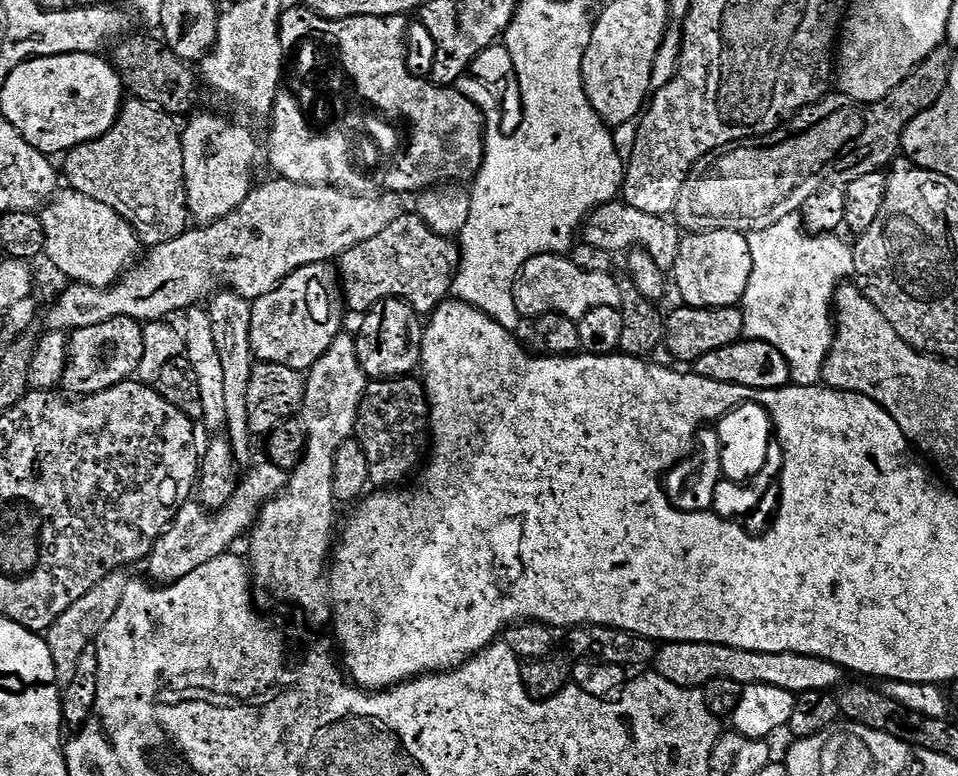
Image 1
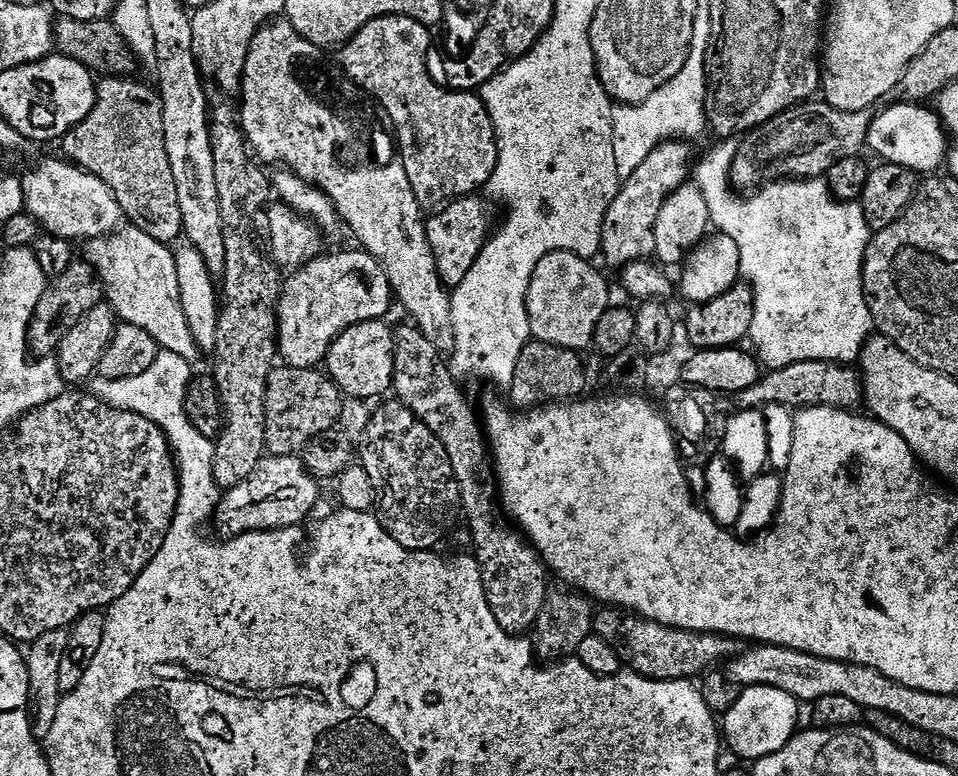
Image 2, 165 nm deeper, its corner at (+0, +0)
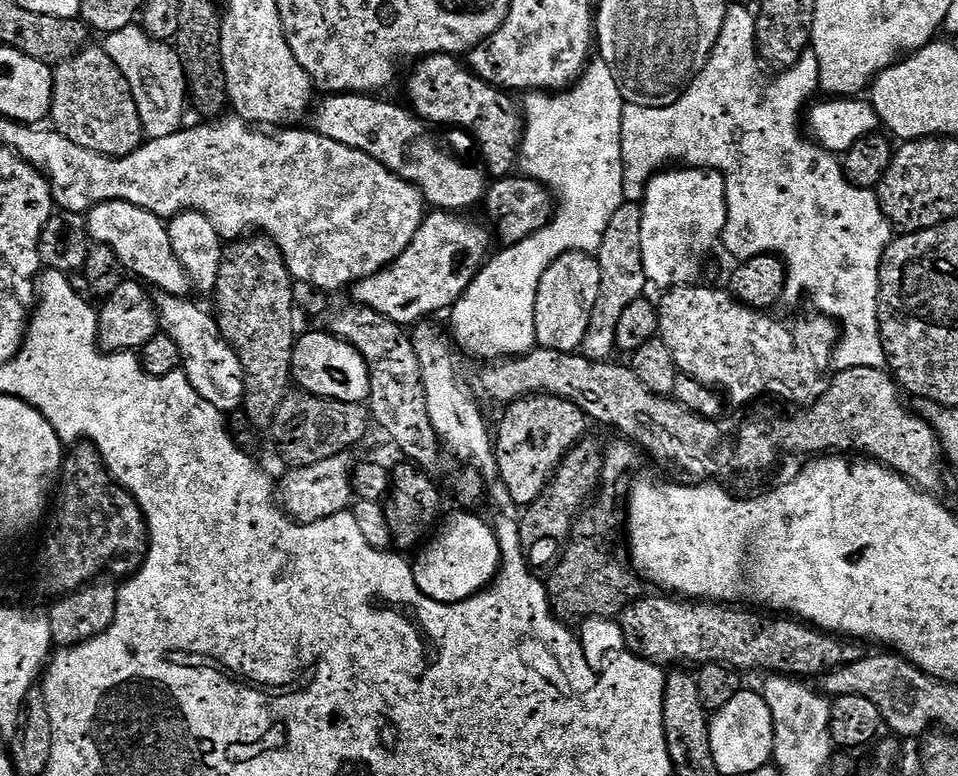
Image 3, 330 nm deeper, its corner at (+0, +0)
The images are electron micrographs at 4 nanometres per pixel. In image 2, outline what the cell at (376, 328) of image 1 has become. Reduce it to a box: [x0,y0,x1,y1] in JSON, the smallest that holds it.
[327,320,395,399]

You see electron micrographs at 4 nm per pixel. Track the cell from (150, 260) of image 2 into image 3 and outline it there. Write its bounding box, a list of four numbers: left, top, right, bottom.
[154,294,244,414]

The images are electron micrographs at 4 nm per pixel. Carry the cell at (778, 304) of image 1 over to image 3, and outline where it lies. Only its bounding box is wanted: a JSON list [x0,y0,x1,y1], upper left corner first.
[622,7,894,369]

